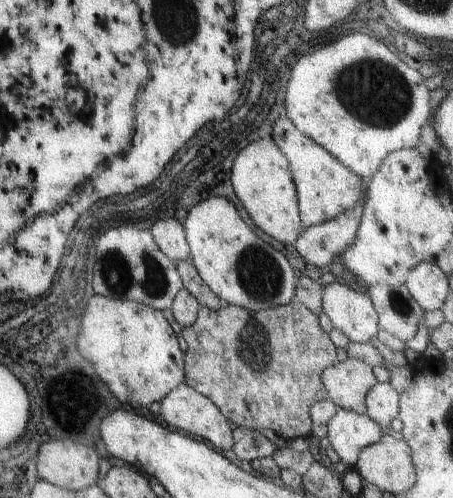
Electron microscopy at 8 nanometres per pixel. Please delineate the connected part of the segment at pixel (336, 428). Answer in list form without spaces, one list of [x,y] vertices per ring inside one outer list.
[[[338,408],[327,423],[328,442],[346,468],[352,468],[362,448],[382,438],[382,426],[367,415]]]

